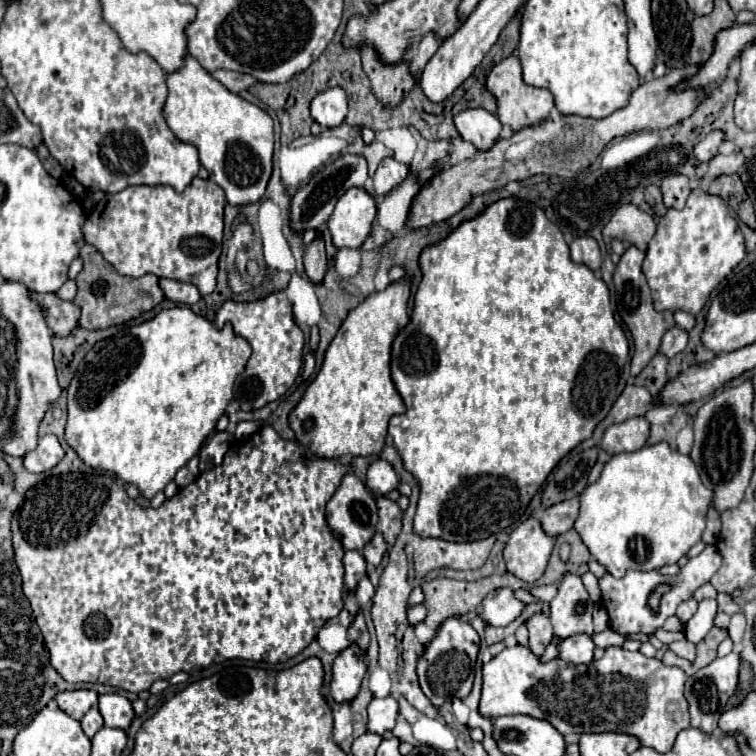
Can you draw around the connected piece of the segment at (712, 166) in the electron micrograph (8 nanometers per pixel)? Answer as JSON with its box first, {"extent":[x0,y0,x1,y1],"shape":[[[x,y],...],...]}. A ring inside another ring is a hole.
{"extent":[705,153,745,181],"shape":[[[743,153],[717,155],[717,157],[713,157],[713,159],[709,161],[709,169],[707,169],[707,175],[705,175],[705,179],[707,179],[707,181],[711,181],[711,179],[715,179],[715,177],[723,175],[723,173],[727,173],[727,175],[733,175],[733,173],[737,173],[737,169],[739,169],[743,163],[745,163],[745,157],[743,157]]]}

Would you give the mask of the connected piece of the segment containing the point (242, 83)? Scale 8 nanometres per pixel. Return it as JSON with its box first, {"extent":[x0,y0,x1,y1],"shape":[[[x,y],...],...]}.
{"extent":[211,69,257,93],"shape":[[[219,69],[219,71],[213,71],[211,73],[217,81],[221,81],[229,91],[233,93],[239,93],[243,89],[247,89],[249,85],[257,83],[251,75],[245,75],[245,73],[237,73],[237,71],[225,71],[225,69]]]}

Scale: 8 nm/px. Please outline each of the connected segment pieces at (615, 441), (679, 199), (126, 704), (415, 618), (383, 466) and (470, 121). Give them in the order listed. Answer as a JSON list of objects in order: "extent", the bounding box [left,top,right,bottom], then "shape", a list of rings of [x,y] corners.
[{"extent":[601,417,649,455],"shape":[[[631,417],[623,423],[607,427],[601,449],[615,455],[623,451],[637,451],[641,449],[649,439],[649,421],[645,417]]]},{"extent":[661,175,691,209],"shape":[[[669,175],[661,183],[661,193],[663,193],[663,201],[667,207],[683,209],[691,193],[691,183],[685,175]]]},{"extent":[97,693,135,729],"shape":[[[119,693],[101,695],[97,707],[99,707],[107,727],[129,729],[131,721],[135,719],[135,711],[133,711],[131,701],[127,697],[123,697],[123,695],[119,695]]]},{"extent":[407,605,427,625],"shape":[[[415,605],[415,607],[409,607],[409,609],[407,609],[407,621],[409,621],[411,625],[421,623],[421,621],[425,619],[425,615],[427,615],[427,609],[425,609],[423,605]]]},{"extent":[367,459,399,495],"shape":[[[377,459],[369,465],[369,469],[367,469],[367,487],[375,495],[385,495],[391,489],[397,489],[397,485],[399,485],[399,477],[387,461]]]},{"extent":[455,109,501,151],"shape":[[[467,109],[455,117],[459,135],[479,151],[489,151],[501,139],[501,123],[485,109]]]}]

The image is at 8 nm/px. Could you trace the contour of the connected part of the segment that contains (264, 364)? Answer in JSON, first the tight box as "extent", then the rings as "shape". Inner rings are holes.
{"extent":[215,291,305,411],"shape":[[[285,291],[271,293],[269,297],[251,303],[223,303],[217,311],[215,327],[221,329],[225,323],[231,323],[235,335],[243,337],[253,349],[245,371],[235,381],[235,401],[241,405],[241,411],[261,409],[263,405],[285,395],[299,375],[305,343],[303,331],[293,321],[293,307]]]}

